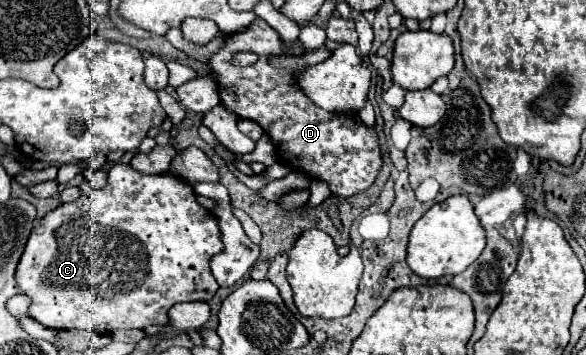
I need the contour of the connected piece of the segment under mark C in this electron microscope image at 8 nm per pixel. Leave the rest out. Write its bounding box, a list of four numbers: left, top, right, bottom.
[16,164,220,334]

